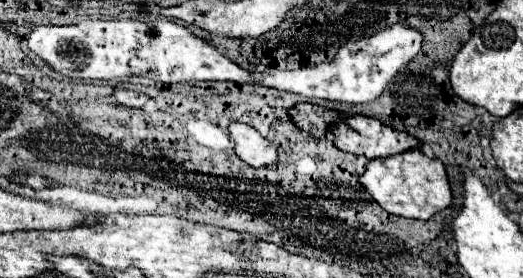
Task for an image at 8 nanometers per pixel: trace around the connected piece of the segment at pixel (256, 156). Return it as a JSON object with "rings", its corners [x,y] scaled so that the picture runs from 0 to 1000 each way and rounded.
{"rings":[[[442,442],[438,450],[442,507],[449,514],[449,550],[457,572],[476,586],[480,601],[511,601],[530,586],[530,529],[499,493],[484,457],[468,442]]]}

